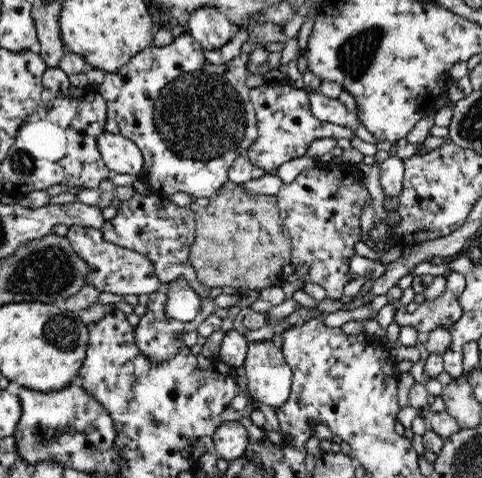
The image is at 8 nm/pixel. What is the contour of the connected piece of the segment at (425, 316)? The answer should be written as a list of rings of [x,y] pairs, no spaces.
[[[456,271],[445,274],[447,280],[444,293],[433,301],[420,303],[413,313],[405,311],[404,306],[398,306],[393,320],[399,326],[413,326],[421,335],[435,328],[444,329],[453,325],[462,314],[461,304],[456,300],[466,286],[463,274]]]

